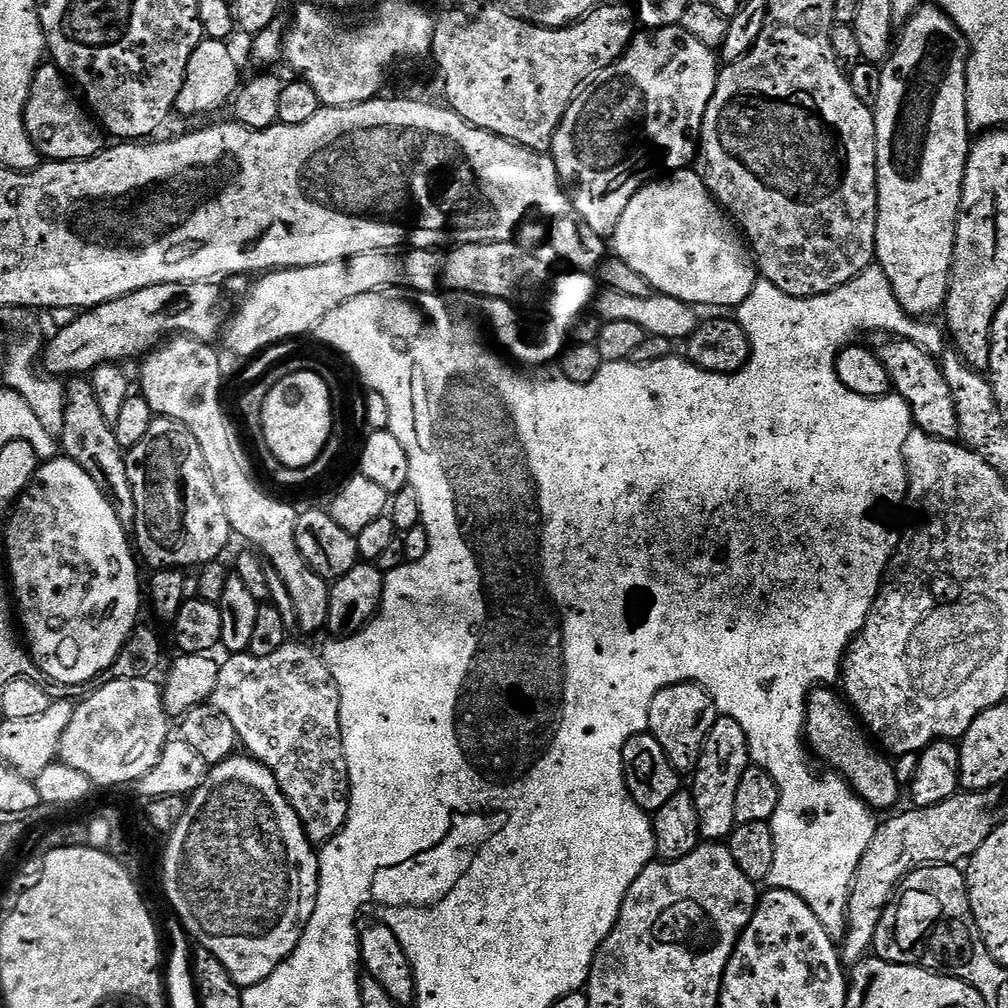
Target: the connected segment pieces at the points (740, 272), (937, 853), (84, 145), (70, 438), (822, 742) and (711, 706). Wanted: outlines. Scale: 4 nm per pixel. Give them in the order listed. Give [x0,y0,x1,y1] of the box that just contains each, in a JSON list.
[[610,170,758,310],[838,790,1000,965],[24,62,106,161],[58,378,136,526],[804,686,902,810],[648,682,718,774]]

